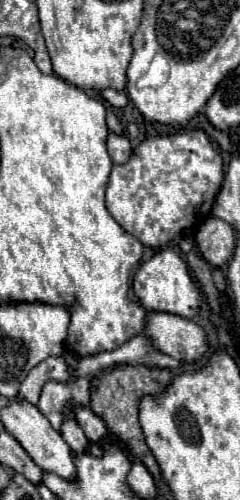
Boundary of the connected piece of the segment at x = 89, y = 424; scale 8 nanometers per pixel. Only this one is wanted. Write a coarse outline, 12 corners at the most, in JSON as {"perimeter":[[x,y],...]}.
{"perimeter":[[76,406],[76,422],[90,442],[106,438],[100,416],[86,406]]}

